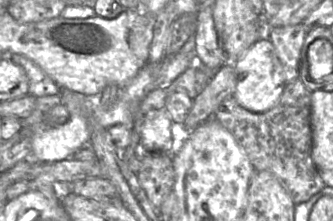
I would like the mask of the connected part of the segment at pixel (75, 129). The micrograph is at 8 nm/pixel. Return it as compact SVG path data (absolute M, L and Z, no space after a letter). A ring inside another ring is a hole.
M47 95L36 99L36 106L29 118L23 120L23 127L30 129L31 152L28 157L44 162L57 162L68 159L91 138L91 129L86 116L70 115L64 122L49 123L49 111L61 103L59 95Z

